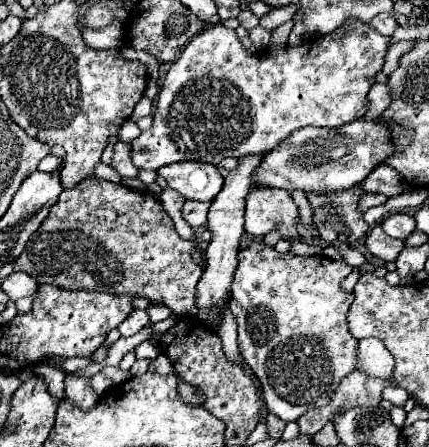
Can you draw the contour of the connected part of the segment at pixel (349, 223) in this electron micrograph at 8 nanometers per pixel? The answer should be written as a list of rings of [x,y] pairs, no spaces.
[[[359,184],[347,190],[331,190],[323,194],[307,192],[313,210],[313,224],[319,230],[319,236],[327,242],[357,244],[369,230],[359,210],[359,200],[365,194],[367,192]]]

